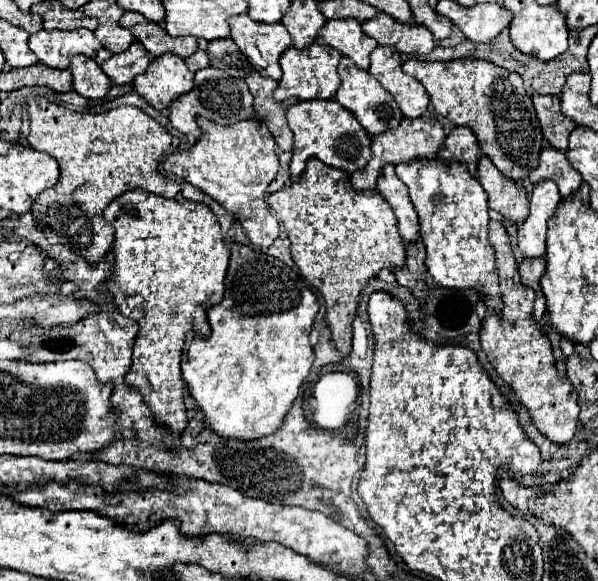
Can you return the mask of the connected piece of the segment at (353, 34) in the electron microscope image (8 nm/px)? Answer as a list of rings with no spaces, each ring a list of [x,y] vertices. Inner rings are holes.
[[[353,18],[327,20],[325,26],[317,32],[315,42],[339,50],[343,56],[351,58],[361,70],[369,68],[369,56],[377,48],[377,42],[363,34],[361,24]]]

